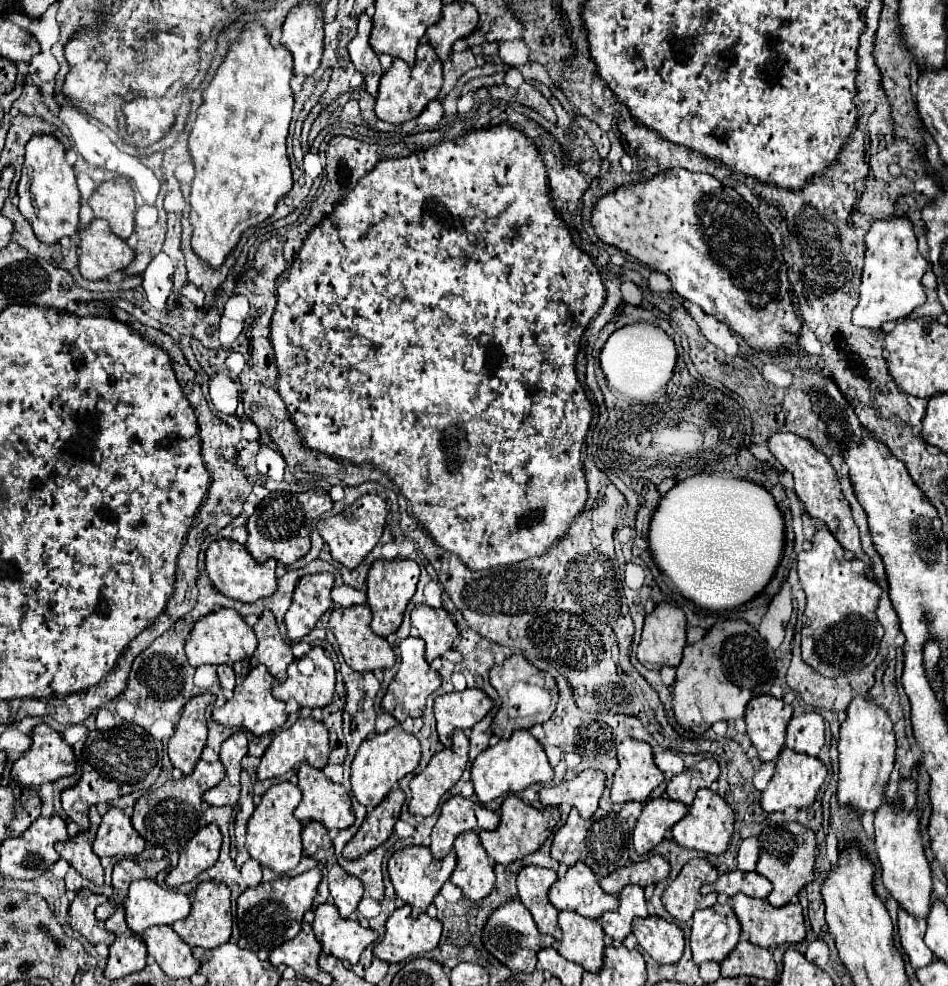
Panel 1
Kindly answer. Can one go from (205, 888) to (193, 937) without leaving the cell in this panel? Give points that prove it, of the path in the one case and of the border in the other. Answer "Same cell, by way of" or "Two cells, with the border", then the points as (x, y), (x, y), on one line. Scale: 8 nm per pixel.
Same cell, by way of (198, 930)

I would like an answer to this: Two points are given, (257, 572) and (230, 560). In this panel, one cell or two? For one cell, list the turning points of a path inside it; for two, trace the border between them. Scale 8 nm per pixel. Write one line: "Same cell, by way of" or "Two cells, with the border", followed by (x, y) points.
Same cell, by way of (244, 571)

